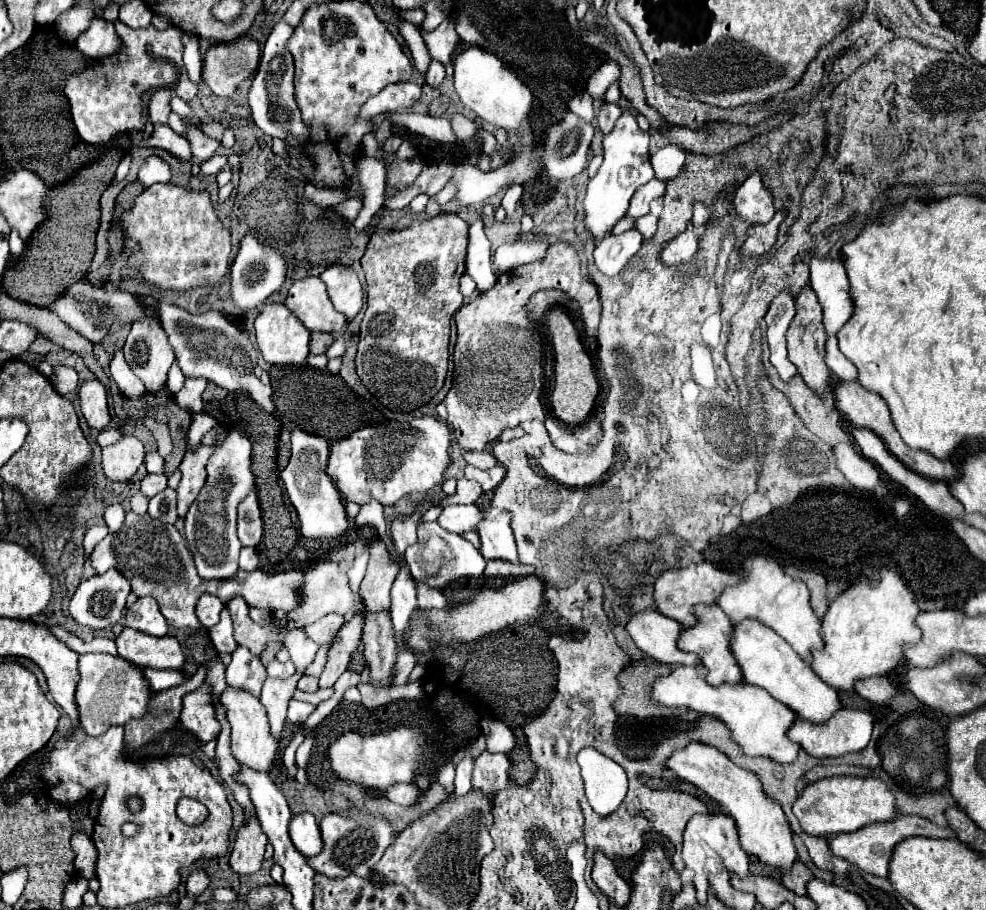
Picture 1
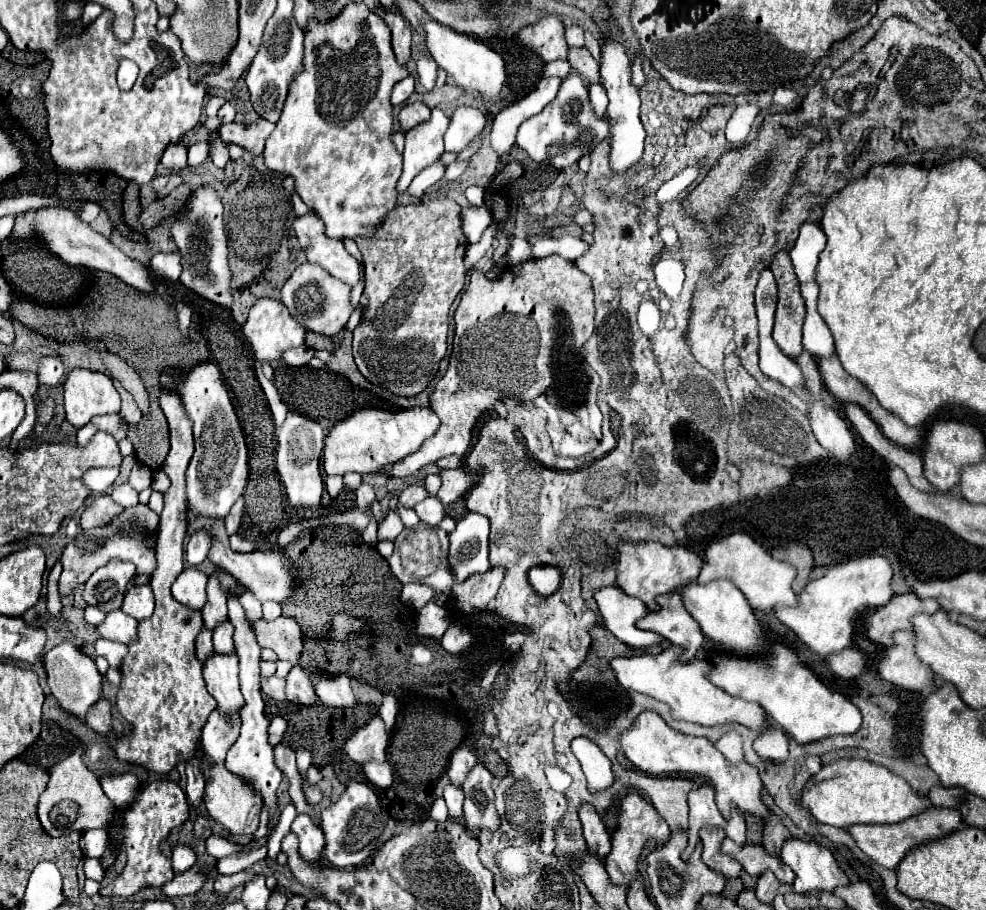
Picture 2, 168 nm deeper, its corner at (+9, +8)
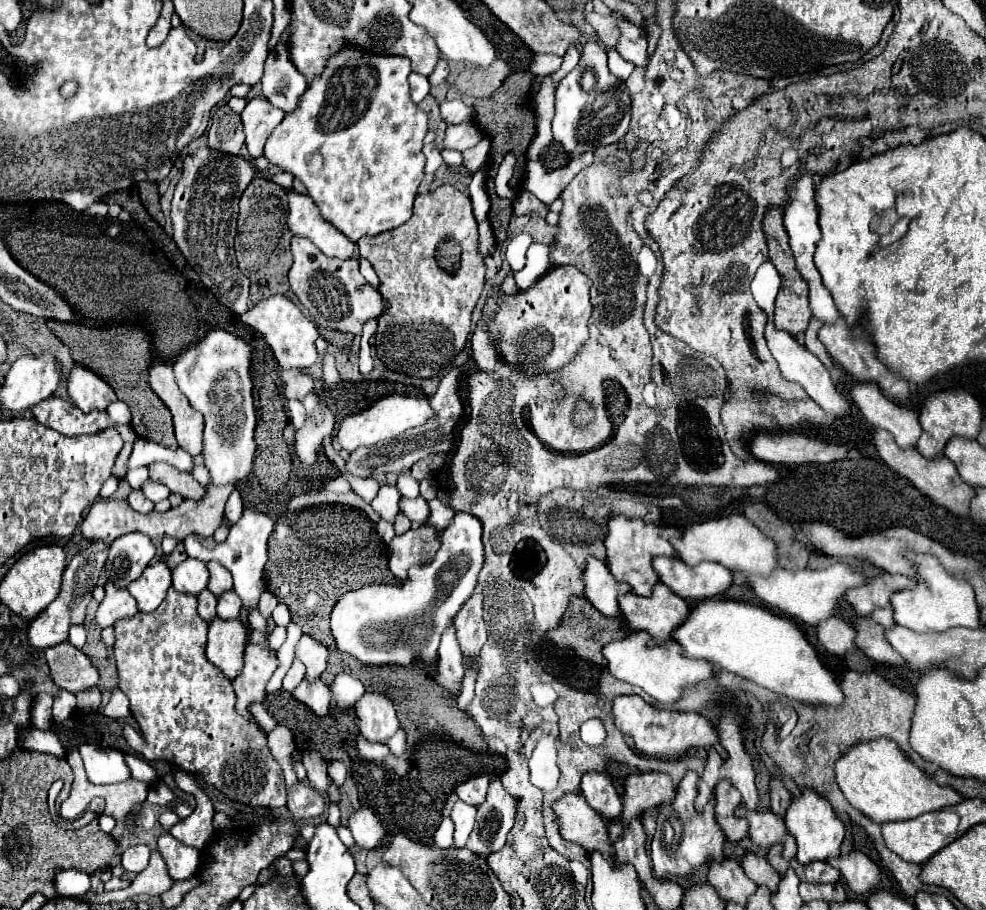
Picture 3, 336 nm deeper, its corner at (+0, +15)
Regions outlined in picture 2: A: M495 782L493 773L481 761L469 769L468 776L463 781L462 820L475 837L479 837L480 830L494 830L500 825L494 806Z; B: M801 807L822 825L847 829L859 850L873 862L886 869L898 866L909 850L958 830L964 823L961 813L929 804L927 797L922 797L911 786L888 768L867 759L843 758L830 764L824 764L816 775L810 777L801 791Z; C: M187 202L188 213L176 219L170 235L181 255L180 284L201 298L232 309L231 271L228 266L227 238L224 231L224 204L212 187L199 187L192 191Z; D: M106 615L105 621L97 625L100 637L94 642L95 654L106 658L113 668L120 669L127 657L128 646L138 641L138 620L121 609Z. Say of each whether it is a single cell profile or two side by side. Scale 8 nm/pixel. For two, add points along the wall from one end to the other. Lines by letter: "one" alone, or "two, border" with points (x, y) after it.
A: one
B: two, border (929, 804), (918, 813), (904, 820), (893, 823), (853, 823), (845, 828)
C: one
D: two, border (99, 637), (113, 641), (127, 646)

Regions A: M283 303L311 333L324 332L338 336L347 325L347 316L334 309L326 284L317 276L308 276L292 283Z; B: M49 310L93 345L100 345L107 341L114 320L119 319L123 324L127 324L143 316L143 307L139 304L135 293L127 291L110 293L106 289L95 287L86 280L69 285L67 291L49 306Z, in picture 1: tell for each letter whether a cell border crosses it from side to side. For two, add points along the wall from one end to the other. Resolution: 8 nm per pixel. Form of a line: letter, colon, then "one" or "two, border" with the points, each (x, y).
A: one
B: one

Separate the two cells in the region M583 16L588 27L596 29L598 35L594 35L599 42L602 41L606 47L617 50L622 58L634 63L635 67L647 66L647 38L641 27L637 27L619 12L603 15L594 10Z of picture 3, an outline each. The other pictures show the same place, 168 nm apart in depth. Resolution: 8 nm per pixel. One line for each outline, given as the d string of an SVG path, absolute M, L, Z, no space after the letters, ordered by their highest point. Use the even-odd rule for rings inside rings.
M594 10L589 13L585 13L583 16L588 27L590 27L590 29L591 27L596 29L596 33L598 33L598 35L594 35L599 42L602 41L602 43L610 49L615 49L615 47L617 47L621 32L619 25L617 24L617 20L612 14L610 14L610 12L603 15Z
M610 12L610 14L617 20L621 32L619 43L615 47L617 53L620 53L620 56L627 61L634 63L635 67L647 66L649 57L645 31L619 12Z

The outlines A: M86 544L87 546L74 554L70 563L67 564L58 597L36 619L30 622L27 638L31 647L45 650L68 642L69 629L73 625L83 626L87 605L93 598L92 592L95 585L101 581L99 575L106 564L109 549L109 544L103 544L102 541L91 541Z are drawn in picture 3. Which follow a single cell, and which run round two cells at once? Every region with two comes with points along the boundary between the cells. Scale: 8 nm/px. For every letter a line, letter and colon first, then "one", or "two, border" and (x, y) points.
A: one

